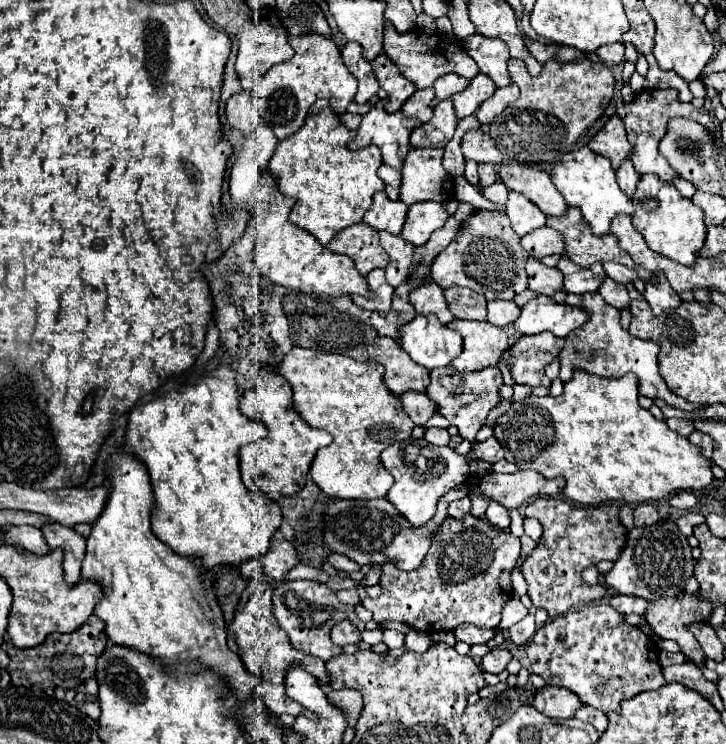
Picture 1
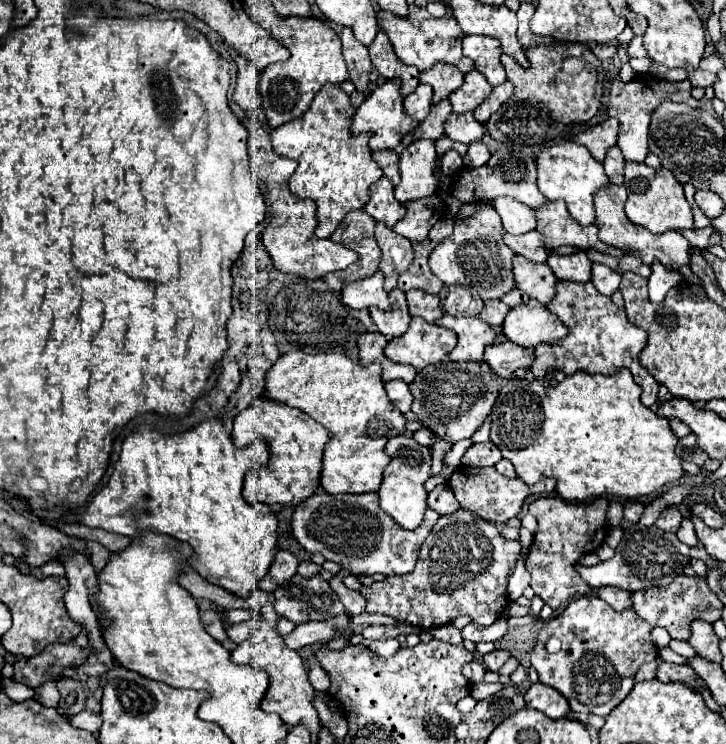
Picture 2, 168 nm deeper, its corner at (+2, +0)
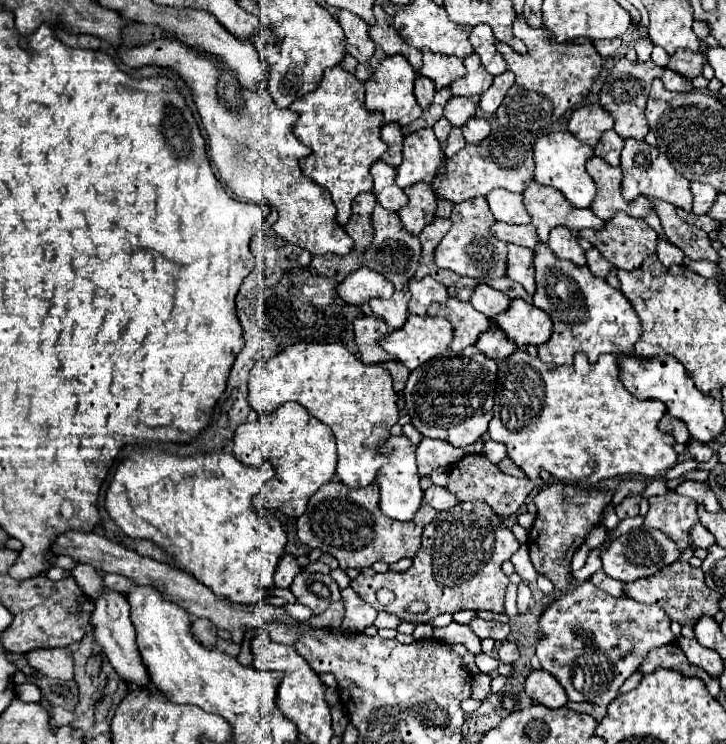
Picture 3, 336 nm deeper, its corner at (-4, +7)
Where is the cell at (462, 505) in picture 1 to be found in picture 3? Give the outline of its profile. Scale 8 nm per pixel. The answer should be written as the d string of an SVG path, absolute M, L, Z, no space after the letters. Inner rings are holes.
M432 485L424 491L424 503L428 503L430 507L434 507L436 511L444 511L444 509L450 509L458 503L458 499L446 489L446 487L438 487L438 485Z

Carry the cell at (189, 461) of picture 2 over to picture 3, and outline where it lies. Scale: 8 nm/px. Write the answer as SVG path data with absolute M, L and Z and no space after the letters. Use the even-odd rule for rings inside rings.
M142 449L128 455L116 469L116 475L106 491L106 511L112 521L130 537L150 539L164 547L176 563L190 575L208 585L216 595L228 597L232 603L260 603L274 587L272 575L284 555L286 533L280 521L268 513L262 517L254 509L254 495L272 477L272 465L262 467L242 465L226 449L214 449L198 455L170 455L160 449Z

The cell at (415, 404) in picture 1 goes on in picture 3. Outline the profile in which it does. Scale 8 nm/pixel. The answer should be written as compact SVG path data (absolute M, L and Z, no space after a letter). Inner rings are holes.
M390 361L390 363L384 363L384 367L390 371L392 375L392 381L394 381L394 391L402 391L406 387L406 381L408 381L408 375L410 375L410 369L406 369L406 365L402 365L400 361Z

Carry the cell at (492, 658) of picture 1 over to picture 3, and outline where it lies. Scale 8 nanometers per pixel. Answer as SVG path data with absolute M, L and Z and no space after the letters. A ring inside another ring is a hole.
M504 641L498 649L498 657L500 657L500 663L516 663L518 661L516 645L510 643L510 641Z

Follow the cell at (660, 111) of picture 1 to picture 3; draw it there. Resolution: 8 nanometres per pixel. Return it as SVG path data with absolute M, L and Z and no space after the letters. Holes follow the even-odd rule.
M620 59L616 63L616 67L610 71L610 77L600 91L600 105L616 119L614 131L622 139L632 137L632 139L642 141L648 135L650 129L648 129L648 123L646 123L644 109L646 109L646 99L648 99L650 85L652 85L654 79L662 79L662 83L668 91L680 91L680 93L692 91L692 81L690 79L674 73L668 67L658 67L658 65L654 65L654 61L634 61L634 63L630 63L628 59Z

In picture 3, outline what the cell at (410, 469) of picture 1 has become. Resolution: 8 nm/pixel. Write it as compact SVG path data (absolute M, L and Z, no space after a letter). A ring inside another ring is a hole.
M394 435L384 445L382 453L388 453L390 463L384 465L376 475L376 483L380 487L380 503L378 505L380 505L382 513L388 515L390 519L412 521L416 511L422 505L422 499L424 499L424 491L420 489L420 473L416 467L416 445L410 439L406 439L404 435Z

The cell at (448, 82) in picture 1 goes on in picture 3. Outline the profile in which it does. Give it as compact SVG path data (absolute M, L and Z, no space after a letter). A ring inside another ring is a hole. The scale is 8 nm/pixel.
M422 53L422 55L424 55L424 65L420 69L420 75L432 79L438 91L448 87L452 81L460 79L462 75L466 75L464 63L458 57L448 57L438 53Z

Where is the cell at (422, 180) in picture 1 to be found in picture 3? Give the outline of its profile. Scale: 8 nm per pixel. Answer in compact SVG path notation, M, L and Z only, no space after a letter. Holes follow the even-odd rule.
M420 129L404 139L404 159L398 167L396 185L410 187L414 183L432 183L436 177L436 169L442 161L440 143L432 129Z

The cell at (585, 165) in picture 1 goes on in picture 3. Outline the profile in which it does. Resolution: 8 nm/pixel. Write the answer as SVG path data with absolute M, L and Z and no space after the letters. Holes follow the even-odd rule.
M550 133L536 141L534 145L534 181L540 185L550 185L564 193L564 197L574 207L590 207L596 197L596 185L586 171L586 161L594 157L594 149L590 145L580 143L572 133Z

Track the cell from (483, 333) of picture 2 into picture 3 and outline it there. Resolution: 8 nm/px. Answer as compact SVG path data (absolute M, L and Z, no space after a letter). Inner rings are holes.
M450 297L446 305L432 305L430 315L444 317L454 325L454 341L450 343L450 349L456 353L474 345L478 335L490 329L490 319L486 315L478 313L470 303L454 301L454 297Z

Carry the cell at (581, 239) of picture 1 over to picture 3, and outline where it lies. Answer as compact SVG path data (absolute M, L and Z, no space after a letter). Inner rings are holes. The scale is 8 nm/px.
M530 183L530 189L524 193L524 205L532 223L538 231L538 237L546 243L548 233L554 227L568 227L570 231L582 229L602 229L604 221L594 215L592 209L578 209L570 205L570 201L552 187L544 187L538 183Z

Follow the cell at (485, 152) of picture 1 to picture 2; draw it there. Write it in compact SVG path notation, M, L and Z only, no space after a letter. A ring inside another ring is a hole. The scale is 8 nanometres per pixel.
M468 112L468 114L450 114L450 118L444 124L444 134L450 140L472 144L476 140L482 140L484 126L480 126L480 122L474 120L472 112Z

